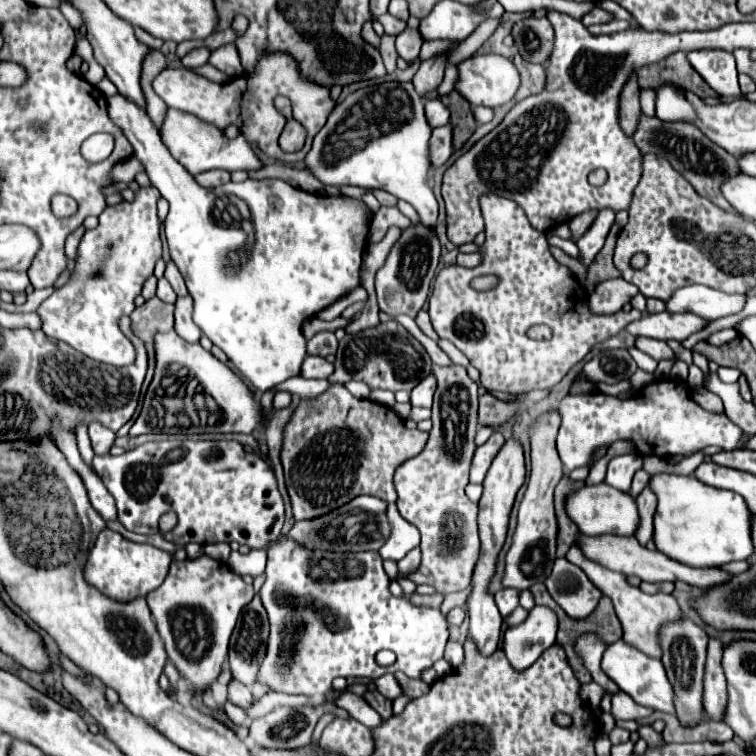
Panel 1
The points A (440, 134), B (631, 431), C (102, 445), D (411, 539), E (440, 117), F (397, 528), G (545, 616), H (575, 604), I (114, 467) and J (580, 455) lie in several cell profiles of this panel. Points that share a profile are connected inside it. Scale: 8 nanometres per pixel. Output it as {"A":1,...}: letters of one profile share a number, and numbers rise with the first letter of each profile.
{"A":1,"B":2,"C":3,"D":4,"E":5,"F":4,"G":6,"H":7,"I":8,"J":2}

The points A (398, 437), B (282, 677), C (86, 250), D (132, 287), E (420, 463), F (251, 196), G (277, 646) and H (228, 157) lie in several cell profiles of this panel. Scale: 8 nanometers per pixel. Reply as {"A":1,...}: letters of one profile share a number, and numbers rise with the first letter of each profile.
{"A":1,"B":2,"C":3,"D":3,"E":4,"F":5,"G":2,"H":6}

